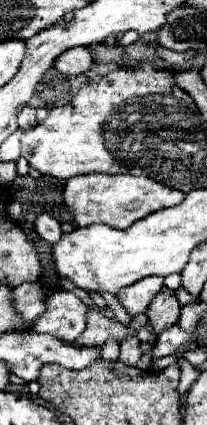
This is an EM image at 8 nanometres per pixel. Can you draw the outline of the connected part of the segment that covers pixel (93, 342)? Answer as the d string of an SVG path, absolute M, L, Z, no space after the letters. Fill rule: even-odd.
M89 308L87 328L77 338L77 342L81 342L81 346L103 346L109 336L121 338L123 334L137 334L137 330L143 328L145 324L147 324L145 314L139 314L137 318L133 318L131 326L123 326L123 324L119 324L115 320L109 320L103 312L99 312L95 308Z

